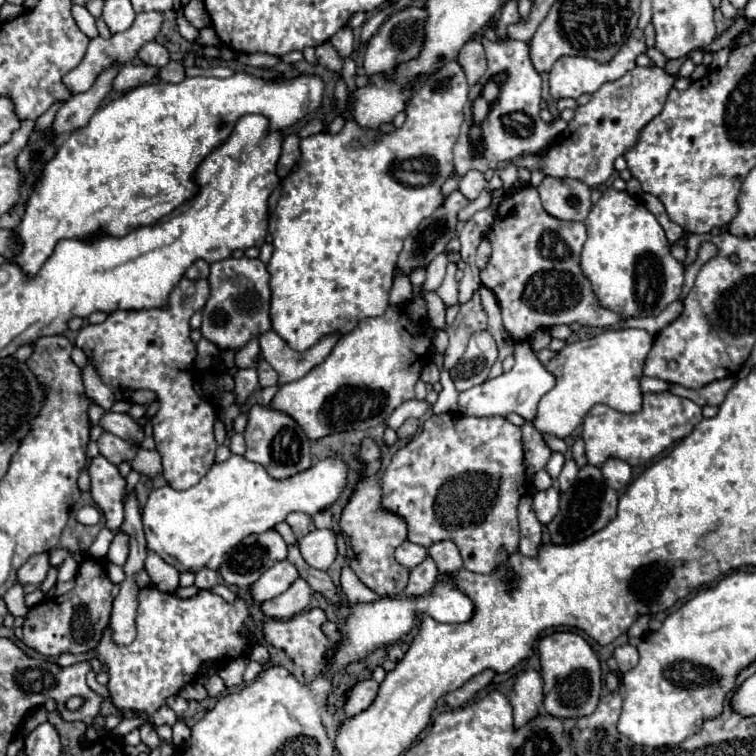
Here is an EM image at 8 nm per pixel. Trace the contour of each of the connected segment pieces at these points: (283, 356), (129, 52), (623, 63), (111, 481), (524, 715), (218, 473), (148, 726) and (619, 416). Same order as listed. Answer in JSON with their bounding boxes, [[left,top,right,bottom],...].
[[259,331,339,385],[63,11,163,93],[549,29,647,101],[89,455,127,531],[509,671,543,729],[141,455,347,573],[139,723,161,749],[583,391,703,467]]

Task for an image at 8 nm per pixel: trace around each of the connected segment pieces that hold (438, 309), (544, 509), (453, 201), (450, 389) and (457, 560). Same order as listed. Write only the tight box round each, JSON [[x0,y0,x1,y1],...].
[[423,293,445,329],[533,485,559,525],[397,191,469,273],[431,369,459,413],[427,541,463,575]]

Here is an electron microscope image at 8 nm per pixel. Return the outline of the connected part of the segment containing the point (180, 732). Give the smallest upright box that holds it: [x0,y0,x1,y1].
[173,719,191,745]

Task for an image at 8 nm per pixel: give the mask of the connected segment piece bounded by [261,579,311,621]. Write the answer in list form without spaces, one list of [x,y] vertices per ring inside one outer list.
[[[297,579],[285,593],[261,603],[261,613],[269,619],[287,621],[297,613],[301,613],[309,605],[309,601],[311,601],[311,587],[303,579]]]

